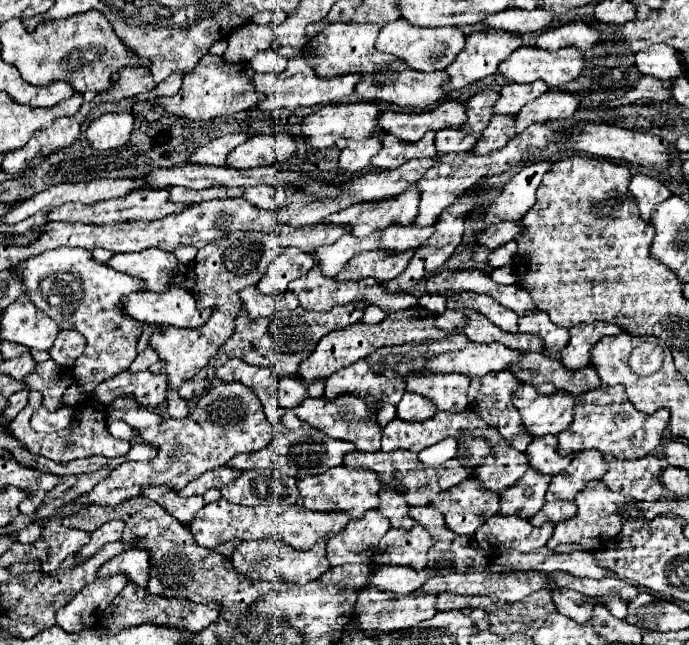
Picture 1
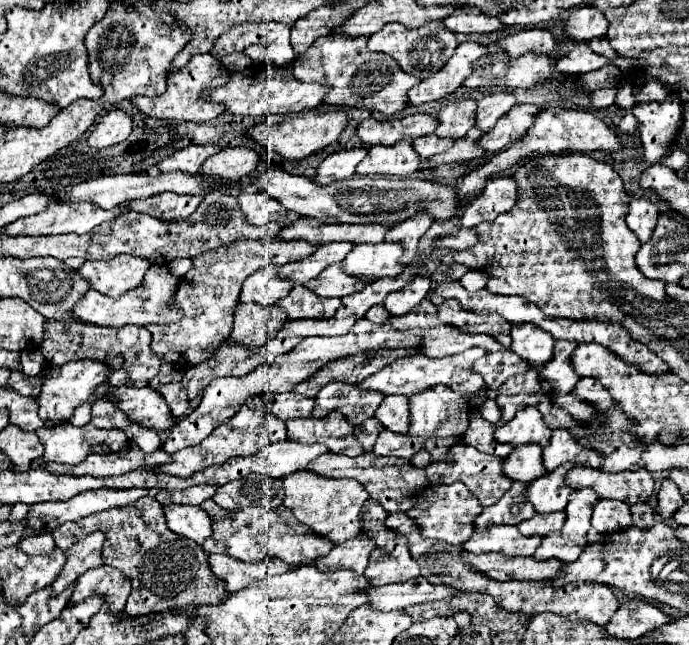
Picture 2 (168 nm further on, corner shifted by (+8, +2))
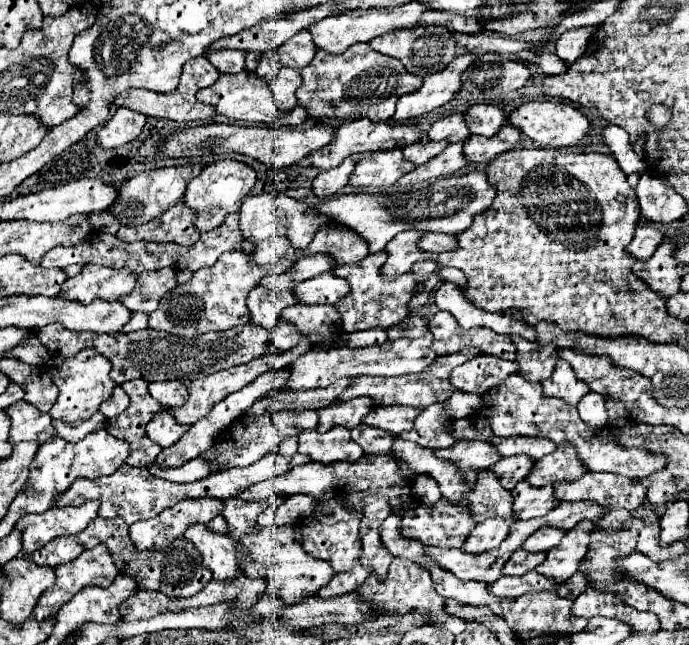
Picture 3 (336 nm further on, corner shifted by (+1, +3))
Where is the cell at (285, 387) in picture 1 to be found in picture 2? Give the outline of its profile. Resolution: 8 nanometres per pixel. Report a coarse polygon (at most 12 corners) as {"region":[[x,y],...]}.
{"region":[[277,394],[271,412],[281,420],[309,416],[313,398]]}

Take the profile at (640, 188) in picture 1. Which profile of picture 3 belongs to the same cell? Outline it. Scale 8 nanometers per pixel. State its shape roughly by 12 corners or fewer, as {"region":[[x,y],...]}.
{"region":[[638,225],[626,245],[628,255],[648,261],[662,235],[654,227]]}

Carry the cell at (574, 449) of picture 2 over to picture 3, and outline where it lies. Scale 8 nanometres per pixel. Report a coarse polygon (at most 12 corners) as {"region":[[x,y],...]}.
{"region":[[570,445],[534,463],[526,481],[544,487],[586,473]]}

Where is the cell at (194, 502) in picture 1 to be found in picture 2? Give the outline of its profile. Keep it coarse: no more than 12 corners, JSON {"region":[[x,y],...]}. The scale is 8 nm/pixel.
{"region":[[163,506],[175,534],[203,544],[211,518],[201,506]]}

